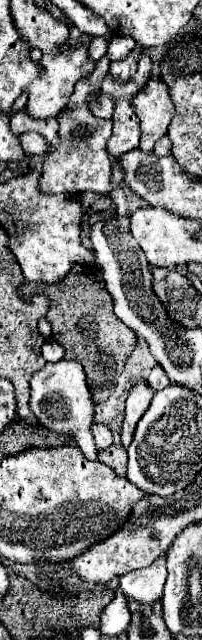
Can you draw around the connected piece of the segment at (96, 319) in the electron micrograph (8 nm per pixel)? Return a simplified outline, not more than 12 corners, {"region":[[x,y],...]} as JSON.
{"region":[[100,268],[36,288],[64,358],[108,400],[136,334],[112,312]]}

